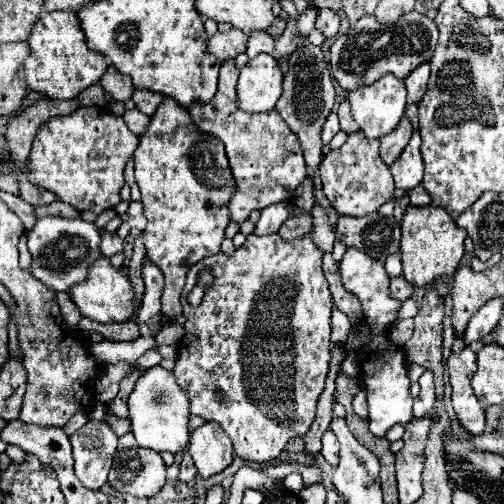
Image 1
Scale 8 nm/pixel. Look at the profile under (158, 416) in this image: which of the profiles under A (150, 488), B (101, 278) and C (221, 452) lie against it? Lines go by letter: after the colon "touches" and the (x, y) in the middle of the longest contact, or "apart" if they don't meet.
A: touches (143, 446)
B: apart
C: touches (188, 440)

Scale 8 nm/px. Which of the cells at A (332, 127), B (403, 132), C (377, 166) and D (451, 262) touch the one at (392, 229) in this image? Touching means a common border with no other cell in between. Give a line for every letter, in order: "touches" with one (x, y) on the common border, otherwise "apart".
A: apart
B: apart
C: touches (358, 216)
D: touches (400, 237)

